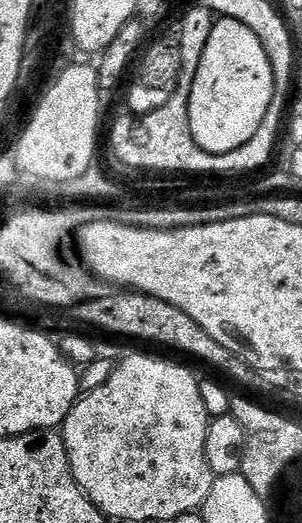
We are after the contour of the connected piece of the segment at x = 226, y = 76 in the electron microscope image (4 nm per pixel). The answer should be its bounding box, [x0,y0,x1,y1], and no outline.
[188,17,274,155]

